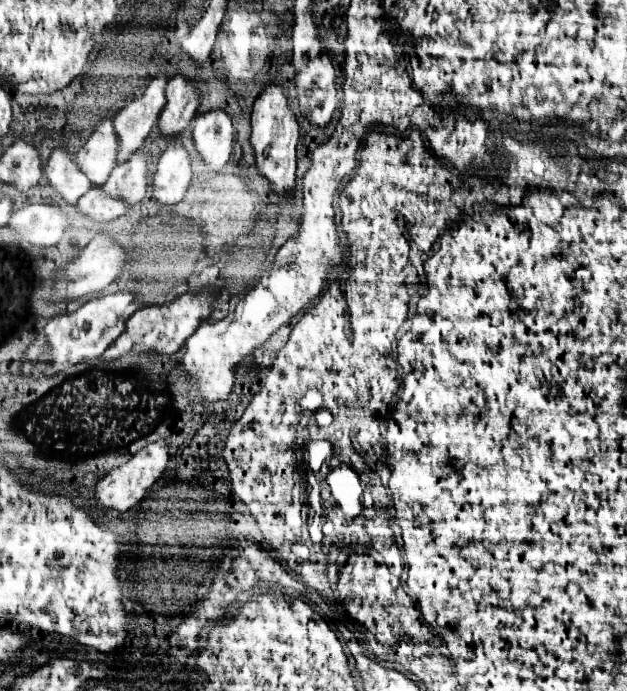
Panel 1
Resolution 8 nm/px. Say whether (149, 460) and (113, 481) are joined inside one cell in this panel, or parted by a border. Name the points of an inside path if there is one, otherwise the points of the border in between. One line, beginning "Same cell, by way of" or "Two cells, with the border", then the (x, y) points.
Same cell, by way of (130, 469)

